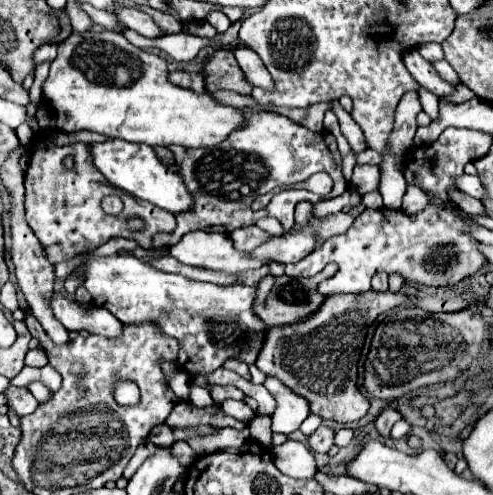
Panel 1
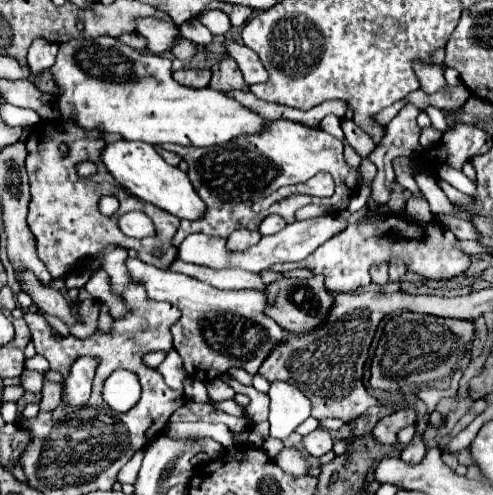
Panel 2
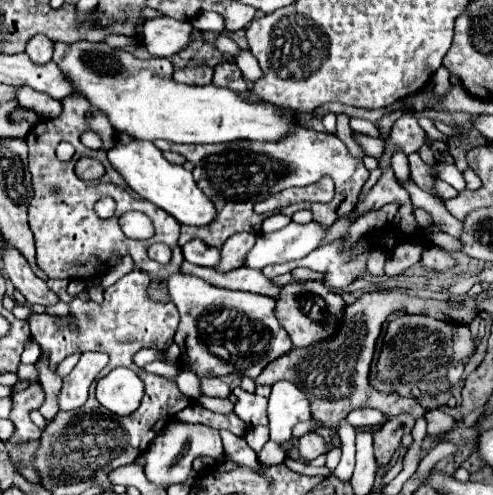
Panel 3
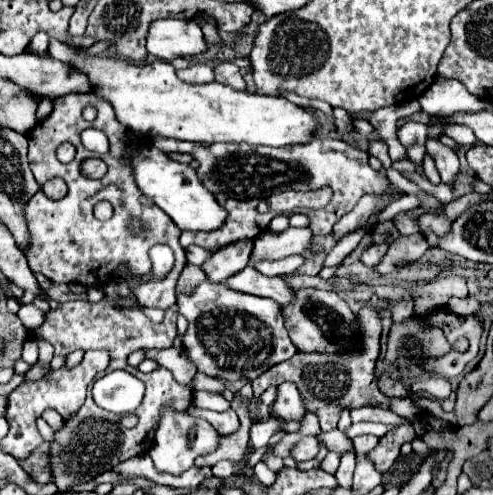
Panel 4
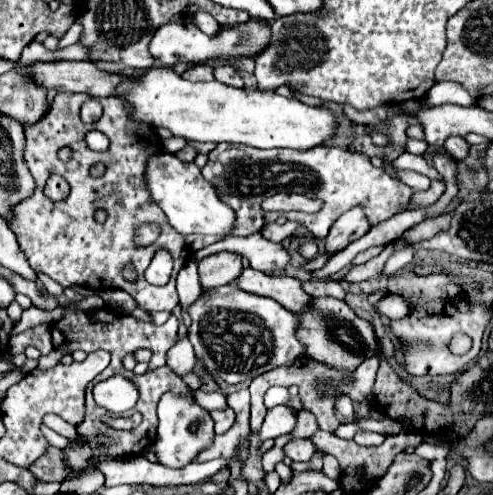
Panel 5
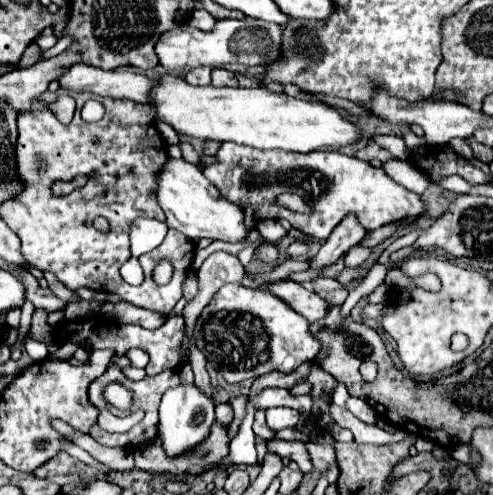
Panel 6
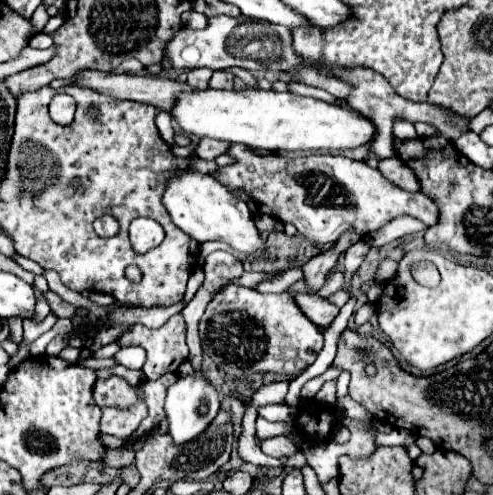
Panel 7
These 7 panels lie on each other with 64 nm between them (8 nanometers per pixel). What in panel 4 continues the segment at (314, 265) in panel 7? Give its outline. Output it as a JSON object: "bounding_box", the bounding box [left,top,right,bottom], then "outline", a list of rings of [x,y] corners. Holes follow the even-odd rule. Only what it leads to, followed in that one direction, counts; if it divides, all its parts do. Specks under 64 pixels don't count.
{"bounding_box":[332,196,376,242],"outline":[[[364,196],[354,208],[352,212],[344,214],[338,224],[334,226],[332,230],[332,236],[334,240],[338,242],[340,238],[344,238],[346,234],[354,232],[354,230],[360,230],[360,228],[366,228],[368,226],[368,218],[372,216],[372,208],[376,208],[376,196]]]}

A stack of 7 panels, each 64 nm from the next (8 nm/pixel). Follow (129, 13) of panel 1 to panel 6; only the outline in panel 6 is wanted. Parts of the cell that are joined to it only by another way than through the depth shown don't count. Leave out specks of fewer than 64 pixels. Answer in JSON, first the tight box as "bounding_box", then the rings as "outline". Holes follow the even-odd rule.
{"bounding_box":[156,18,282,70],"outline":[[[244,18],[244,20],[216,20],[210,32],[202,32],[188,24],[180,24],[172,32],[160,36],[156,44],[156,54],[160,64],[168,70],[182,70],[182,68],[196,68],[196,66],[210,66],[220,68],[224,64],[244,64],[244,66],[268,66],[282,58],[282,26]]]}

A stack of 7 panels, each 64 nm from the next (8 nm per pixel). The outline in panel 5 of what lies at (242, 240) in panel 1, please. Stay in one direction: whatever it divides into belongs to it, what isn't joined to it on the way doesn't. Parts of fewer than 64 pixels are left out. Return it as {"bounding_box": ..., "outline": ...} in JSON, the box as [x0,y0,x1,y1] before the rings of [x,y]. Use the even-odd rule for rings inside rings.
{"bounding_box":[198,252,242,292],"outline":[[[232,252],[212,254],[202,262],[198,262],[198,274],[202,292],[236,282],[236,278],[242,274],[242,256]]]}

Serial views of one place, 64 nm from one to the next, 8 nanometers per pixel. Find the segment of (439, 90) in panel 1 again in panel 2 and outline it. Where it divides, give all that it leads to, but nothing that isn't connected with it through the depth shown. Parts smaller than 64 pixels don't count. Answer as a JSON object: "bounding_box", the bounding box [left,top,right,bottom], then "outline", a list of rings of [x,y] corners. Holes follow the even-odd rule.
{"bounding_box":[416,64,446,94],"outline":[[[422,64],[422,66],[416,66],[416,72],[418,72],[418,78],[420,78],[422,90],[426,94],[432,94],[438,88],[442,88],[442,84],[446,84],[444,74],[440,72],[440,66],[424,66]]]}

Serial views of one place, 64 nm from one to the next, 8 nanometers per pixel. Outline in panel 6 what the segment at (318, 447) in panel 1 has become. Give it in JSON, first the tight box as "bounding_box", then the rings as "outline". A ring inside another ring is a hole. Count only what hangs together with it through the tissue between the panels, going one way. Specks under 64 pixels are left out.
{"bounding_box":[266,438,314,474],"outline":[[[274,438],[274,440],[266,442],[266,448],[268,448],[270,454],[294,460],[304,474],[310,474],[314,470],[312,464],[310,464],[310,460],[308,460],[308,450],[306,450],[304,442],[286,442],[286,440]]]}

